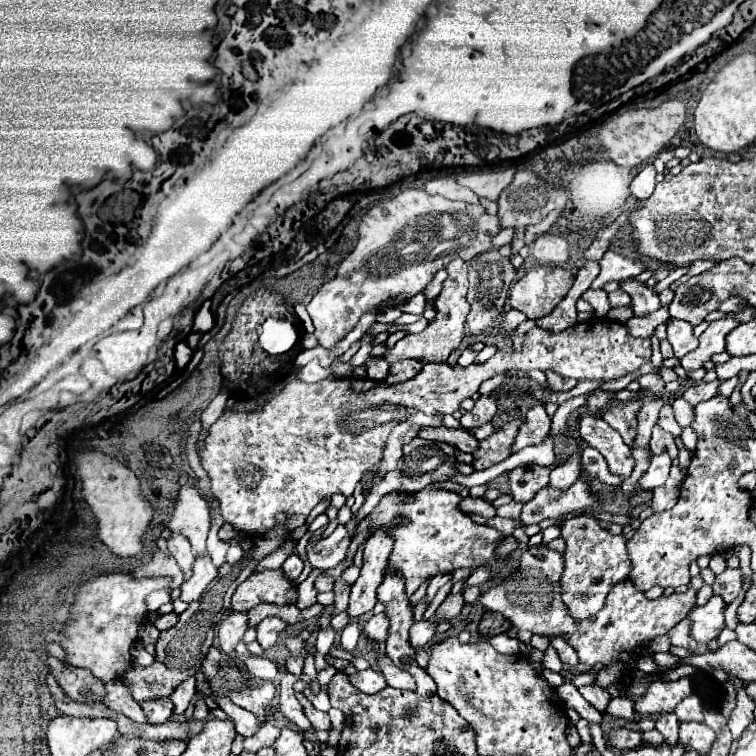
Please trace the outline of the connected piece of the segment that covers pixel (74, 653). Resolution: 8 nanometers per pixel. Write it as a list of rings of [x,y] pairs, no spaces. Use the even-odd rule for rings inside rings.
[[[122,572],[94,576],[84,582],[70,604],[70,616],[60,628],[60,646],[66,650],[66,664],[76,668],[88,668],[100,680],[112,680],[122,676],[132,662],[130,648],[136,642],[138,628],[146,618],[144,598],[152,590],[166,588],[168,582],[164,578],[144,578],[136,580]],[[96,624],[100,624],[100,638],[84,636],[84,632],[96,632]]]

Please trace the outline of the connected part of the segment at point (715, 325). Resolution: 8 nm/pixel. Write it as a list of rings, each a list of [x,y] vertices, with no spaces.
[[[730,312],[728,316],[712,322],[704,334],[700,336],[700,344],[694,352],[688,352],[680,364],[684,366],[684,370],[696,370],[696,368],[702,368],[704,362],[708,362],[712,358],[712,354],[716,352],[724,352],[726,350],[726,336],[730,330],[734,330],[740,322],[736,320],[736,312]]]

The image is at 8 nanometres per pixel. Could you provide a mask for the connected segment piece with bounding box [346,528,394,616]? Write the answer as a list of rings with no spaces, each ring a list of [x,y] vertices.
[[[378,528],[368,536],[364,544],[364,566],[358,580],[350,588],[350,604],[346,610],[348,616],[362,616],[374,608],[374,592],[378,590],[378,584],[382,582],[382,576],[386,572],[392,544],[394,538],[388,528]]]

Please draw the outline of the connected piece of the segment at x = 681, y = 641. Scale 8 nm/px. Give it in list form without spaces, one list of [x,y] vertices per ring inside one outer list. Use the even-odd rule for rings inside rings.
[[[682,620],[678,626],[674,626],[670,632],[668,632],[668,638],[672,642],[672,646],[682,646],[682,648],[688,648],[688,650],[696,650],[696,640],[690,636],[690,622],[688,620]]]

